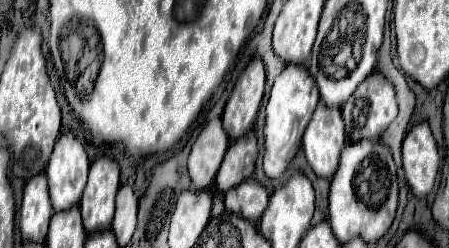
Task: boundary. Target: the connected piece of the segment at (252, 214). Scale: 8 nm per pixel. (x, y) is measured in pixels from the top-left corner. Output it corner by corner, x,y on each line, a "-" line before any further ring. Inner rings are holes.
252,178
240,182
238,186
234,186
232,190
228,190
224,194
226,210
230,210
242,218
248,218
252,222
260,220
262,212
266,210
266,204
268,204
266,188

